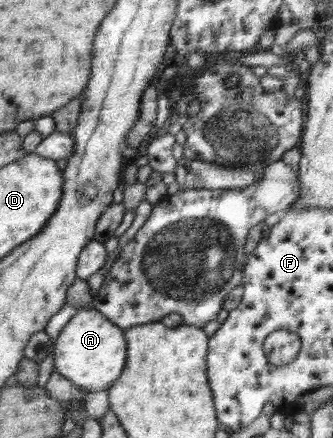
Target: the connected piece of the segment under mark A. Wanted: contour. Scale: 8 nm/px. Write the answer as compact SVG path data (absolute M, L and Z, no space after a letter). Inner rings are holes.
M82 308L60 331L54 354L54 366L64 378L88 391L102 392L119 379L127 366L126 332L95 308Z

